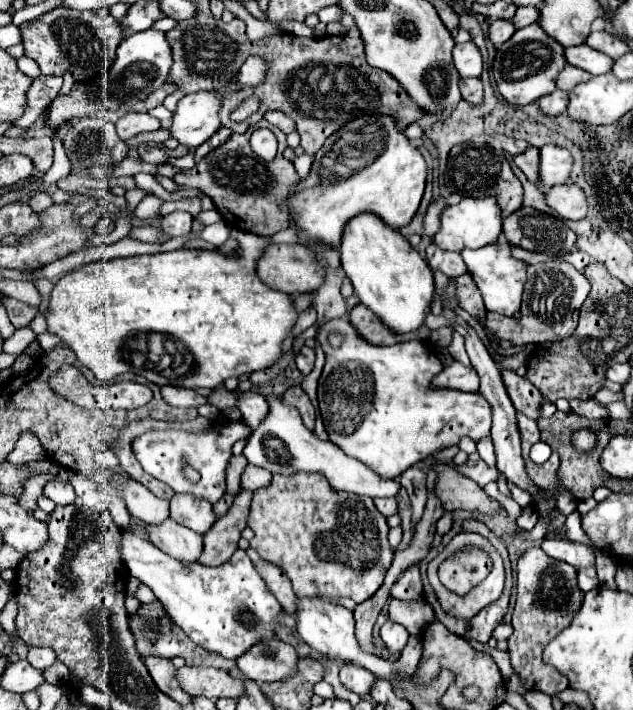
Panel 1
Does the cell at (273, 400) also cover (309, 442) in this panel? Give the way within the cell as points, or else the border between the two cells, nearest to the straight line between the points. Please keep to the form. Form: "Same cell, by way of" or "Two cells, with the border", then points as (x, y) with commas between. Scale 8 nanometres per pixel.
Same cell, by way of (289, 422)

